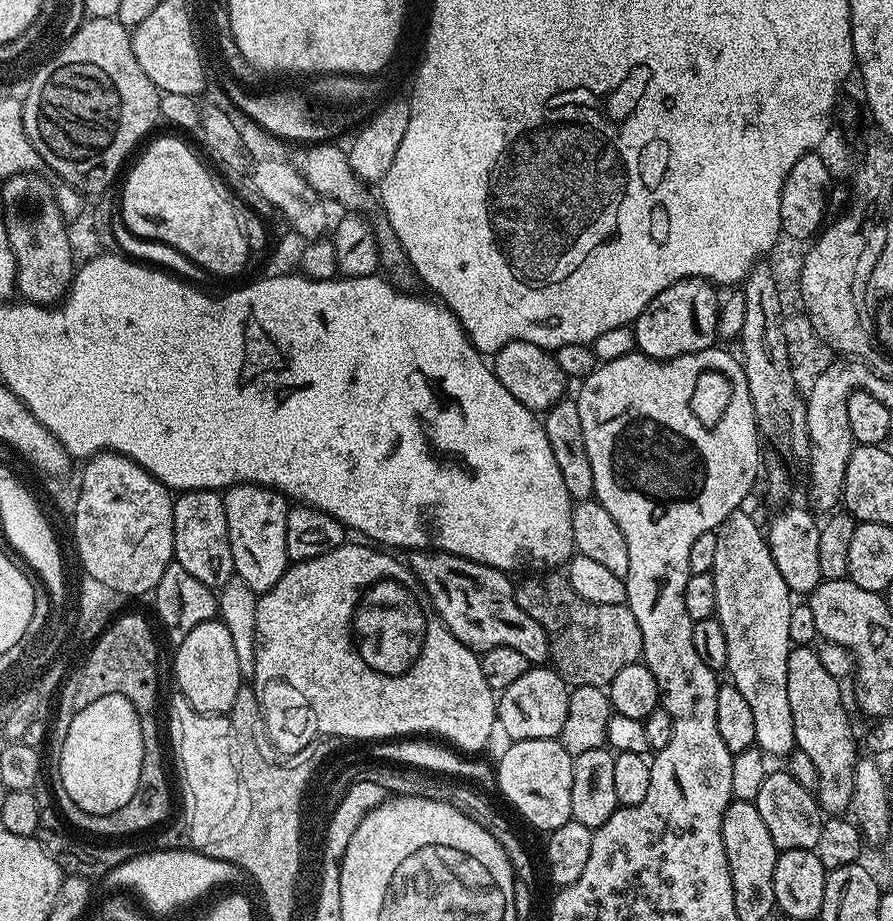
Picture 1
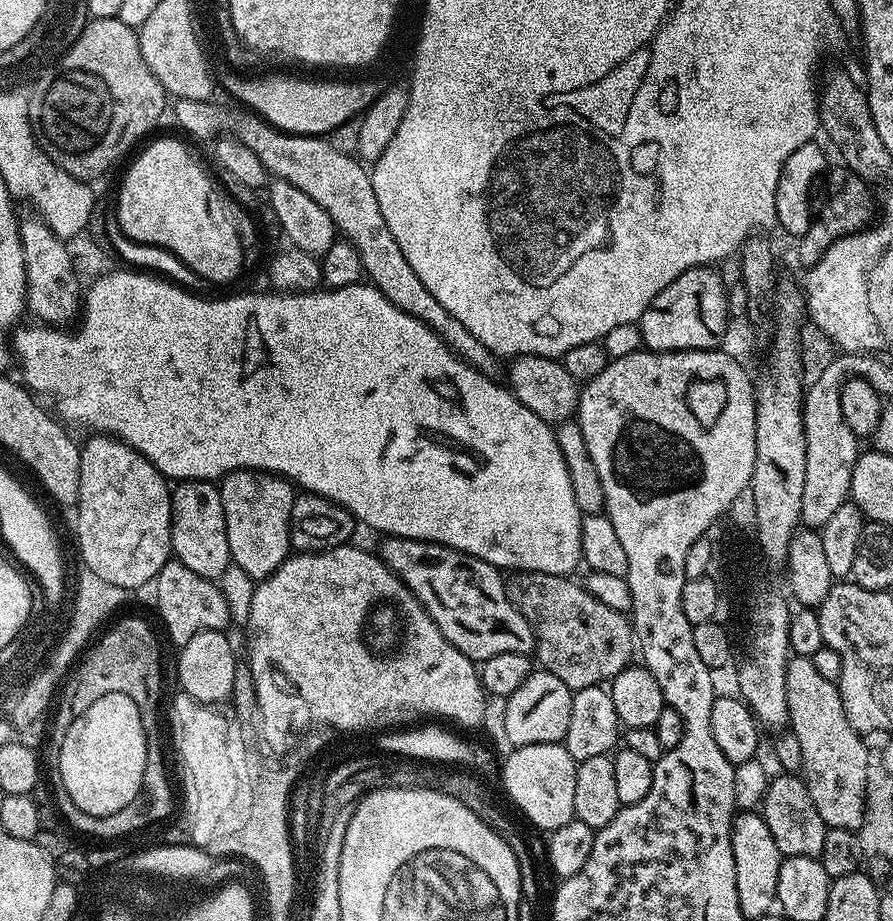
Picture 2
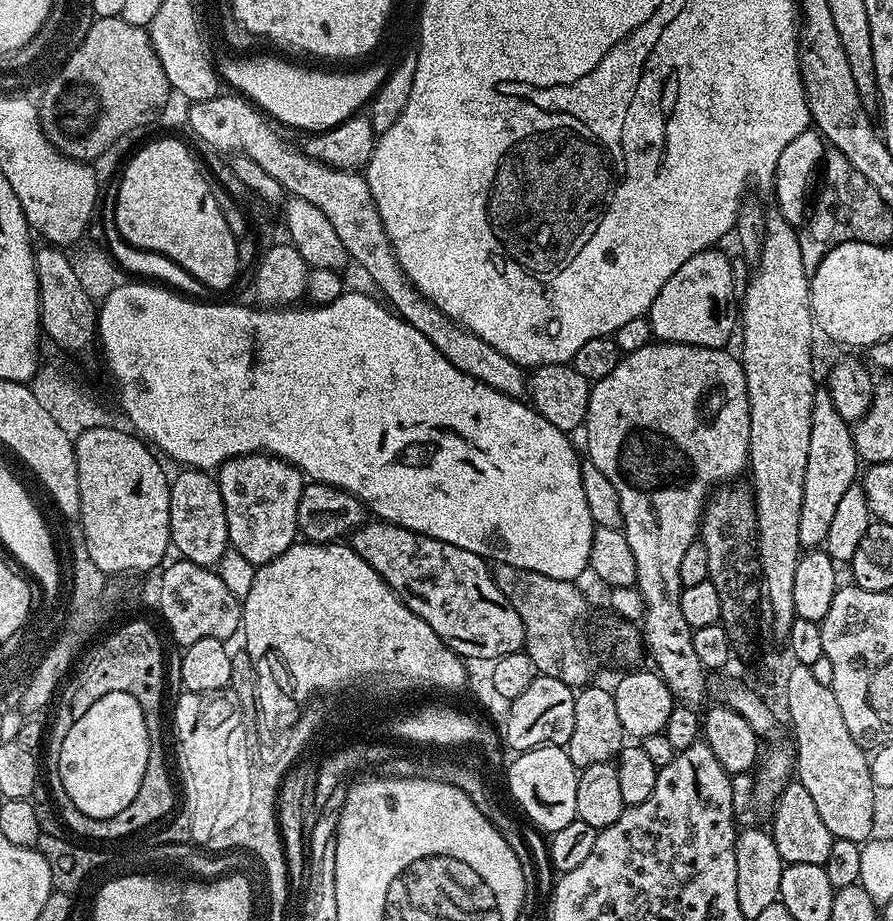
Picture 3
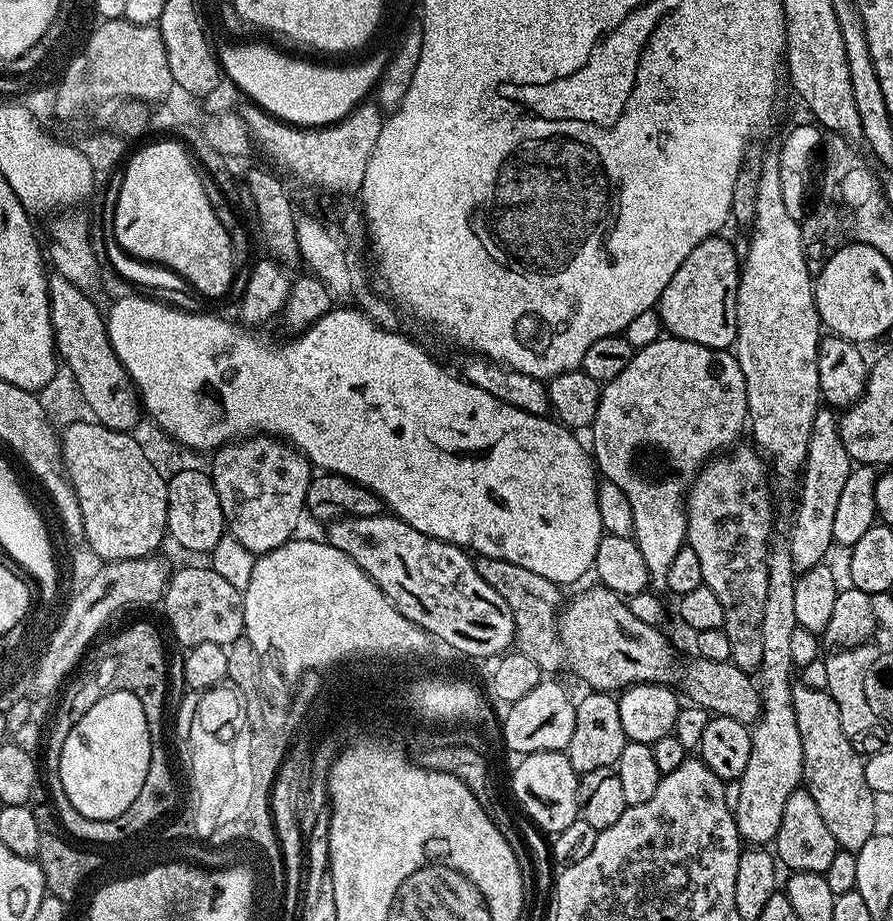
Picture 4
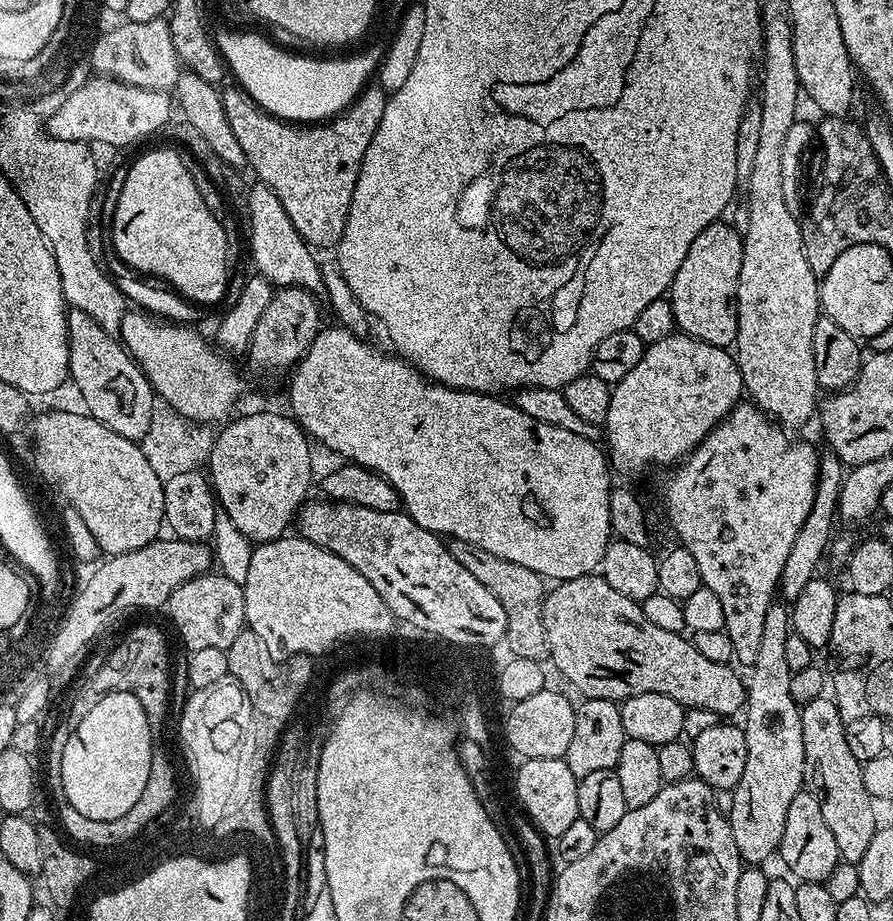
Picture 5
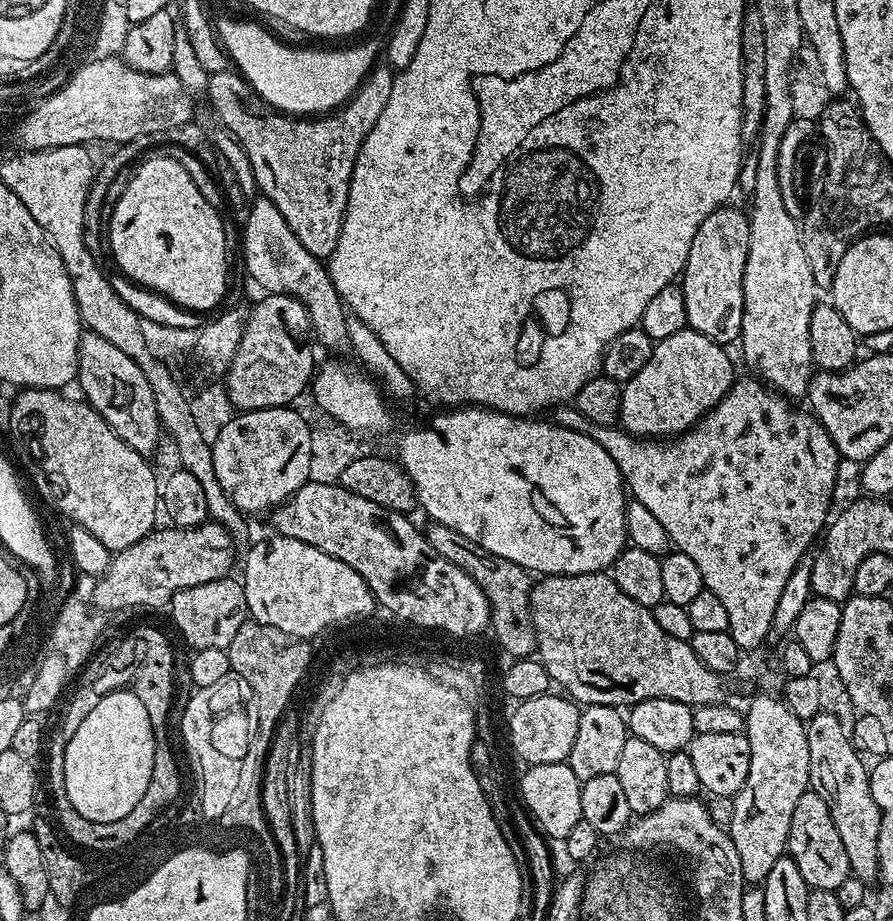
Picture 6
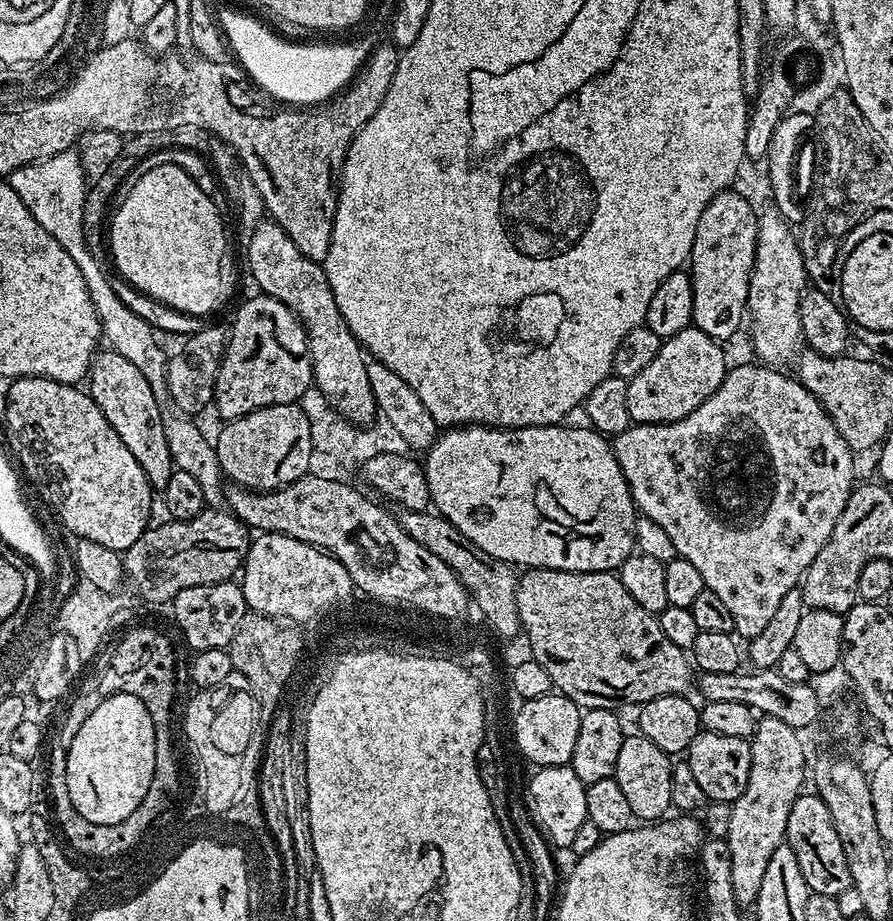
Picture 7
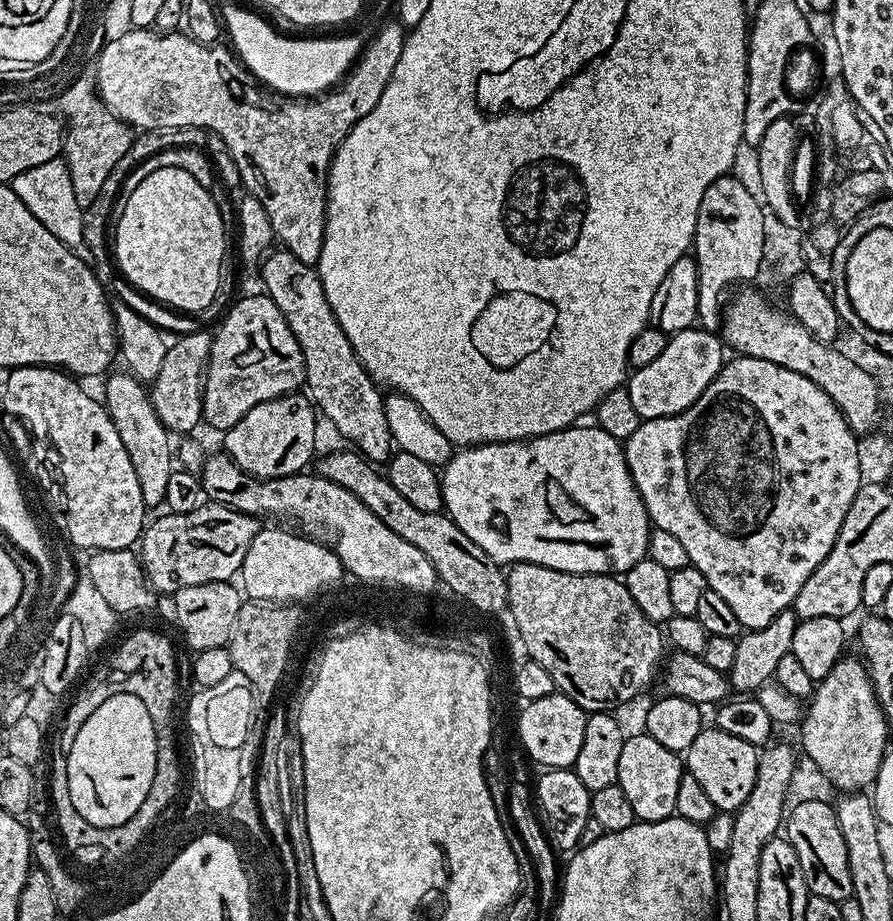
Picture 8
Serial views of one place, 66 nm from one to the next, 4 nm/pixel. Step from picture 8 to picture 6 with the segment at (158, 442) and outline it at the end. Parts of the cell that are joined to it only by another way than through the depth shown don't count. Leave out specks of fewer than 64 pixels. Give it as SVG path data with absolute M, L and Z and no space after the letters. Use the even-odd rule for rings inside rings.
M84 334L80 337L80 366L78 369L78 385L84 393L83 399L96 413L106 421L140 456L151 457L156 443L162 437L158 410L154 402L154 390L150 390L150 382L146 382L146 374L118 346L106 342L106 338Z

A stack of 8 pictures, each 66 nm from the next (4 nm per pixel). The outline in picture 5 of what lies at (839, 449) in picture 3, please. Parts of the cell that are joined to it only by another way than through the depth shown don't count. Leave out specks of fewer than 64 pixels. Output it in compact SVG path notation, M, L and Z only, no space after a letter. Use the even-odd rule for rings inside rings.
M828 454L821 459L820 477L816 483L816 497L814 506L810 510L810 518L798 532L798 538L794 540L794 550L790 550L790 558L786 560L784 573L780 579L779 593L785 601L794 602L802 590L806 590L806 582L810 582L817 575L816 567L828 548L828 539L832 536L832 519L835 521L838 516L838 505L840 502L840 487L844 484L845 469L835 456Z

